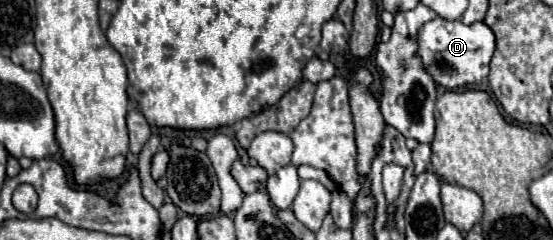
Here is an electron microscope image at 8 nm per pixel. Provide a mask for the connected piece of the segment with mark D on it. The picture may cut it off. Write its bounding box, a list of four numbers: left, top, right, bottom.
[415,17,495,89]

